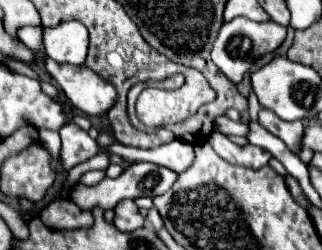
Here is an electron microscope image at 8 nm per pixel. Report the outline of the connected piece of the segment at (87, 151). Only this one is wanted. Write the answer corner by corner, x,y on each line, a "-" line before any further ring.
68,122
66,126
60,128
60,138
62,138
60,160
62,160
64,172
68,172
72,166
76,166
100,152
98,142
92,140
88,136
88,132
78,128
74,122

